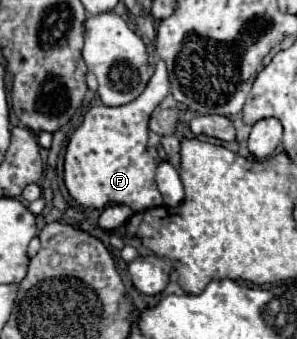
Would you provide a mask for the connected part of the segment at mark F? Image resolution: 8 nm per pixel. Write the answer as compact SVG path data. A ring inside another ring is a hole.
M160 60L146 90L136 100L116 108L98 104L86 112L84 122L72 134L64 156L64 182L70 196L78 204L98 210L108 204L126 204L132 208L132 212L162 204L162 196L154 180L156 160L148 156L146 142L150 114L168 92L168 72Z

